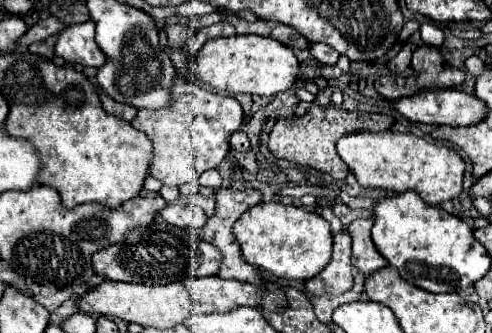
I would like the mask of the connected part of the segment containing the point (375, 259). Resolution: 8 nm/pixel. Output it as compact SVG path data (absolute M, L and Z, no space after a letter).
M357 219L349 225L349 233L353 239L353 267L361 273L375 273L387 265L385 257L377 251L371 241L371 227L373 219Z

